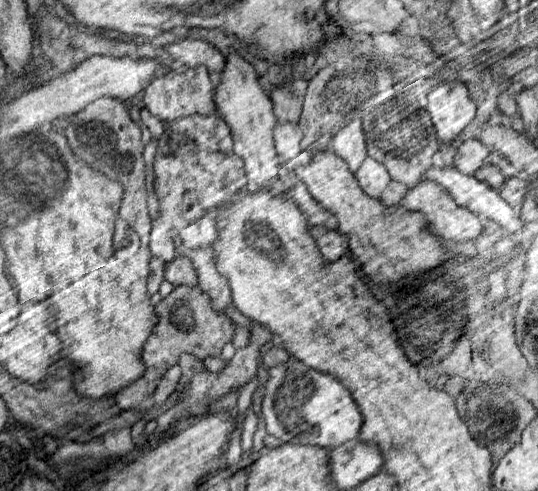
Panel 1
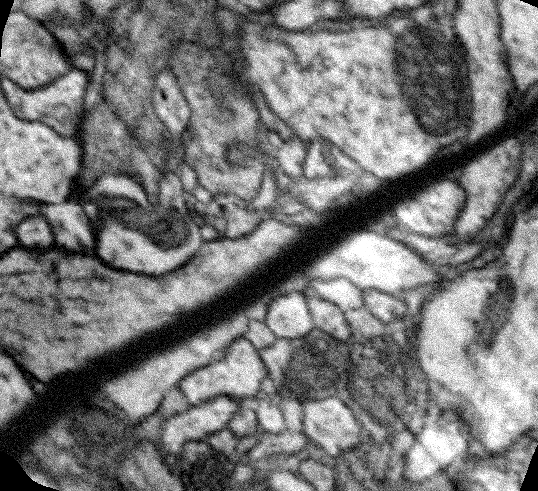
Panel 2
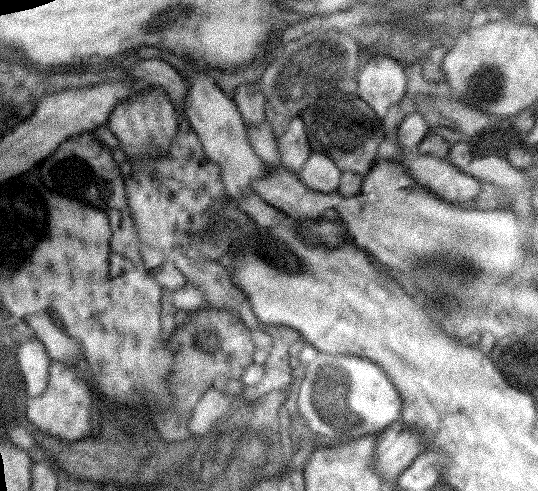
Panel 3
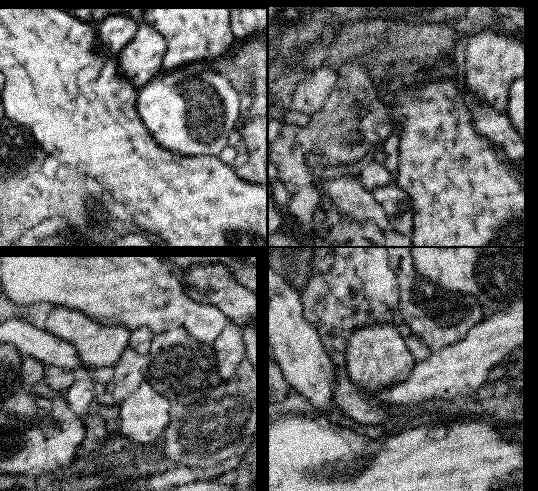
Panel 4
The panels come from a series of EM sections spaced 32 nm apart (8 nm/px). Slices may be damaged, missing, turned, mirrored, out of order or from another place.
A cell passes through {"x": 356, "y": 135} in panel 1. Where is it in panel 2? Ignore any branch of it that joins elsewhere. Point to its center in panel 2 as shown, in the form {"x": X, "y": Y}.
{"x": 327, "y": 318}

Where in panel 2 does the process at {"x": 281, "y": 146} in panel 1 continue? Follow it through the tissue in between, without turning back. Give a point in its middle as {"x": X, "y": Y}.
{"x": 344, "y": 295}

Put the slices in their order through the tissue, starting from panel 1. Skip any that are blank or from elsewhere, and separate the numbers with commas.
1, 3, 4, 2

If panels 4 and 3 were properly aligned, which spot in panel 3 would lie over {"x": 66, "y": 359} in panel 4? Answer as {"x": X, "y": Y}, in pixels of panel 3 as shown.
{"x": 425, "y": 166}

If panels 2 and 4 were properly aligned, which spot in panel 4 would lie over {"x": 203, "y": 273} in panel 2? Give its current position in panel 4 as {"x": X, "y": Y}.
{"x": 191, "y": 178}

